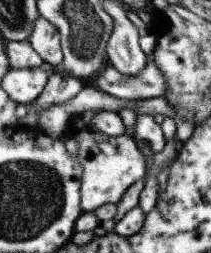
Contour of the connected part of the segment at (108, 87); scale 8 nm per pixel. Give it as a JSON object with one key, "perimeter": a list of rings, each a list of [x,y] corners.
{"perimeter":[[[148,59],[147,66],[138,75],[132,77],[122,75],[110,65],[103,73],[99,71],[96,87],[104,93],[123,100],[163,97],[167,90],[165,77],[152,59]]]}

